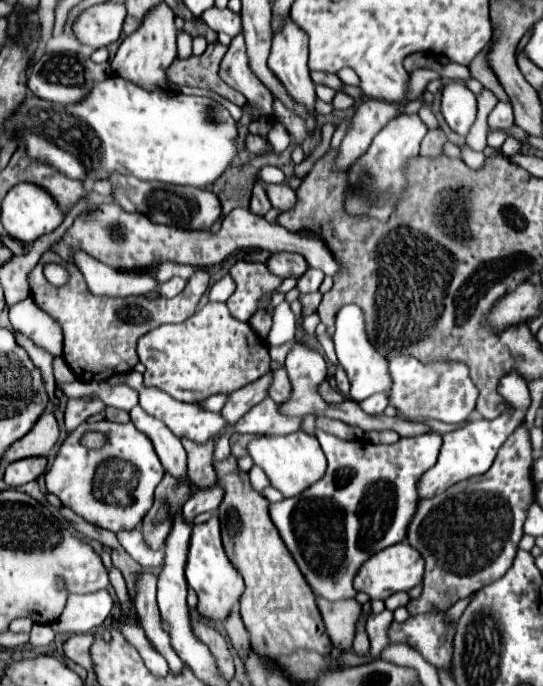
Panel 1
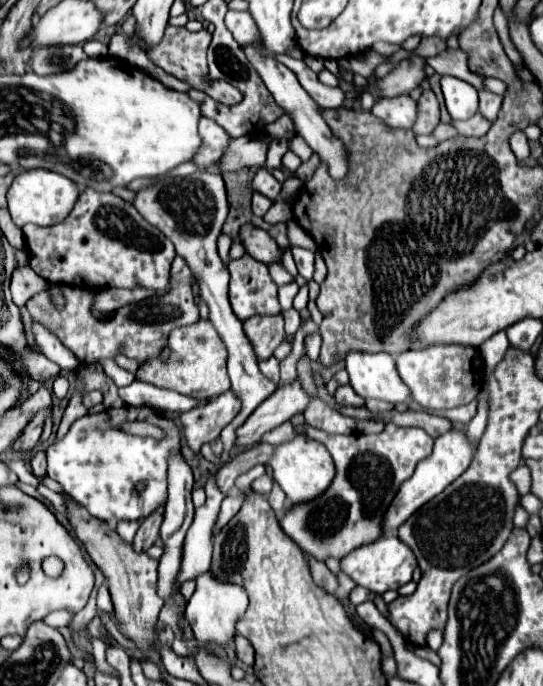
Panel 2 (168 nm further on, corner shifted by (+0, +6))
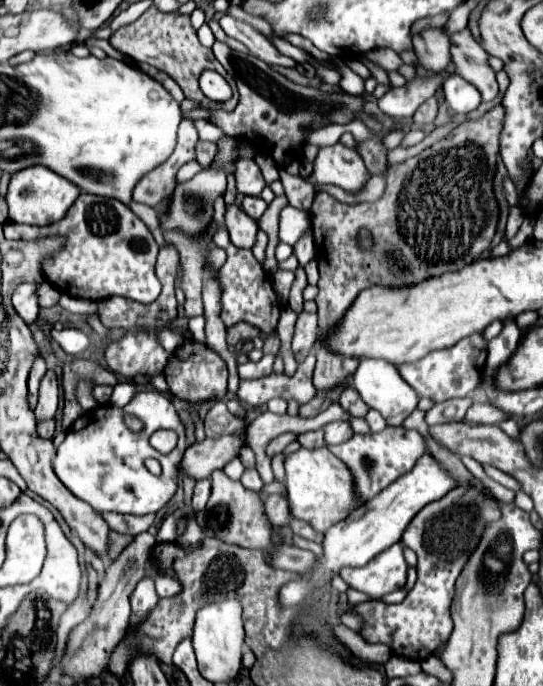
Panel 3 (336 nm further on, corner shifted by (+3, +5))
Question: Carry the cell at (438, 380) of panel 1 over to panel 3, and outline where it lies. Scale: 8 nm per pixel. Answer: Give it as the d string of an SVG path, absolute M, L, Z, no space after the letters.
M477 335L467 337L465 341L459 341L449 349L431 351L419 361L399 365L399 375L417 391L419 397L429 397L431 401L441 403L455 397L467 397L473 389L477 389L481 373L485 369L485 359L487 359L487 343L481 335Z

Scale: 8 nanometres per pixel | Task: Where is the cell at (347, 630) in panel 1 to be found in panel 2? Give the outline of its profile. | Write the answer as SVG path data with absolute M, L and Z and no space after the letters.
M306 554L306 560L308 560L308 566L310 566L310 574L312 574L312 580L320 586L320 588L324 588L326 592L336 592L336 588L338 588L338 580L336 580L336 576L326 568L326 564L324 562L320 562L320 560L312 560L308 554Z

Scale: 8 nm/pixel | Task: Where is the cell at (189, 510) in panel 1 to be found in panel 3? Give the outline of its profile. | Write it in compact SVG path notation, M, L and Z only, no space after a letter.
M283 433L283 435L275 437L273 441L269 441L269 445L267 445L267 449L265 449L267 457L273 457L273 455L281 453L281 451L283 451L291 441L295 441L295 439L297 439L297 435L295 435L295 433Z

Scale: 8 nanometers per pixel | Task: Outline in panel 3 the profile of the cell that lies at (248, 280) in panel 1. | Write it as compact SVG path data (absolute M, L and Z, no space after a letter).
M219 229L213 235L213 243L223 247L227 251L227 263L221 267L221 283L223 283L223 309L221 309L221 319L227 327L245 321L251 323L255 327L259 327L261 331L275 331L277 321L279 321L279 313L281 313L281 305L277 299L277 293L271 287L269 275L265 273L263 265L253 257L253 253L249 249L237 249L229 239L227 239L227 231Z

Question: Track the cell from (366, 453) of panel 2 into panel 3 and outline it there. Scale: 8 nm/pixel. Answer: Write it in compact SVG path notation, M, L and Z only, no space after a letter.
M387 427L379 433L353 435L341 445L329 445L329 451L339 457L353 475L353 487L361 501L371 501L379 491L413 469L415 461L425 453L425 437L415 429Z

